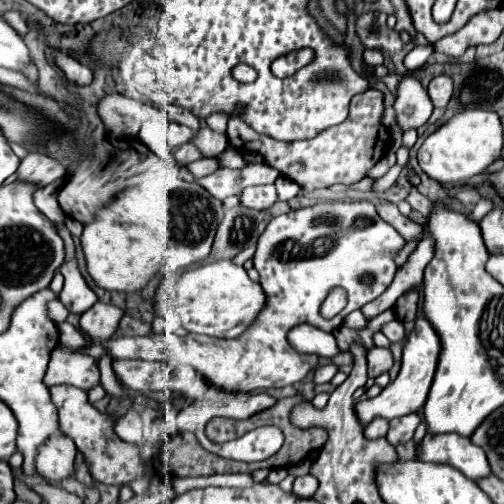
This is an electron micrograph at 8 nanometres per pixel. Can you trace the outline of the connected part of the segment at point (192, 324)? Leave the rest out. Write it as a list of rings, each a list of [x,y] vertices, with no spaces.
[[[214,261],[182,273],[174,283],[174,299],[186,331],[218,339],[240,337],[240,333],[244,333],[256,321],[256,315],[268,301],[260,283],[254,283],[246,271],[232,261]]]

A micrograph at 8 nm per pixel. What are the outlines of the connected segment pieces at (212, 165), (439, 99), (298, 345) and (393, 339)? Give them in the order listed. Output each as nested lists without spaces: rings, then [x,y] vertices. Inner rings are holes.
[[[208,157],[208,159],[200,159],[200,161],[196,161],[196,163],[190,163],[190,165],[188,165],[188,169],[192,171],[192,175],[194,175],[196,179],[200,179],[200,177],[206,177],[206,175],[214,173],[218,167],[220,167],[220,165],[218,165],[218,161],[216,161],[216,159],[212,159],[212,157]]]
[[[438,75],[428,85],[428,95],[434,103],[434,107],[446,107],[452,95],[452,79],[448,75]]]
[[[308,323],[288,331],[288,343],[298,353],[316,353],[322,357],[336,357],[340,350],[332,333],[324,332]]]
[[[398,319],[386,323],[386,325],[382,327],[382,333],[390,339],[390,343],[402,343],[402,341],[406,339],[404,325],[402,325],[402,321],[398,321]]]

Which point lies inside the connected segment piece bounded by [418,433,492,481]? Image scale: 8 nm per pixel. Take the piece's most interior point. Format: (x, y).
(460, 452)

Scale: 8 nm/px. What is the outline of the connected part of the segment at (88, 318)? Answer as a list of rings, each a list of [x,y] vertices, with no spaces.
[[[96,303],[92,305],[86,313],[82,313],[80,317],[80,329],[92,339],[92,341],[104,341],[110,339],[116,329],[118,323],[122,319],[124,311],[112,303]]]

